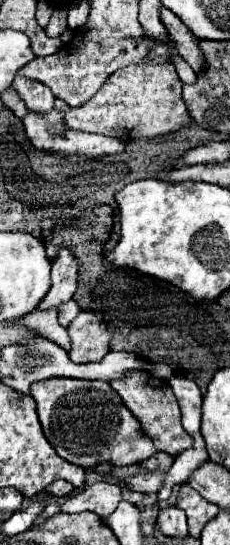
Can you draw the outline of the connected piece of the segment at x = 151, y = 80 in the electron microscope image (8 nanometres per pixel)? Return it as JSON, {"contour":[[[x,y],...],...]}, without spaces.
{"contour":[[[139,62],[115,70],[99,88],[99,92],[83,106],[67,108],[61,100],[57,100],[55,108],[63,108],[69,128],[113,136],[123,142],[163,136],[167,132],[177,132],[183,128],[183,124],[193,122],[183,104],[181,86],[183,82],[171,62]]]}

